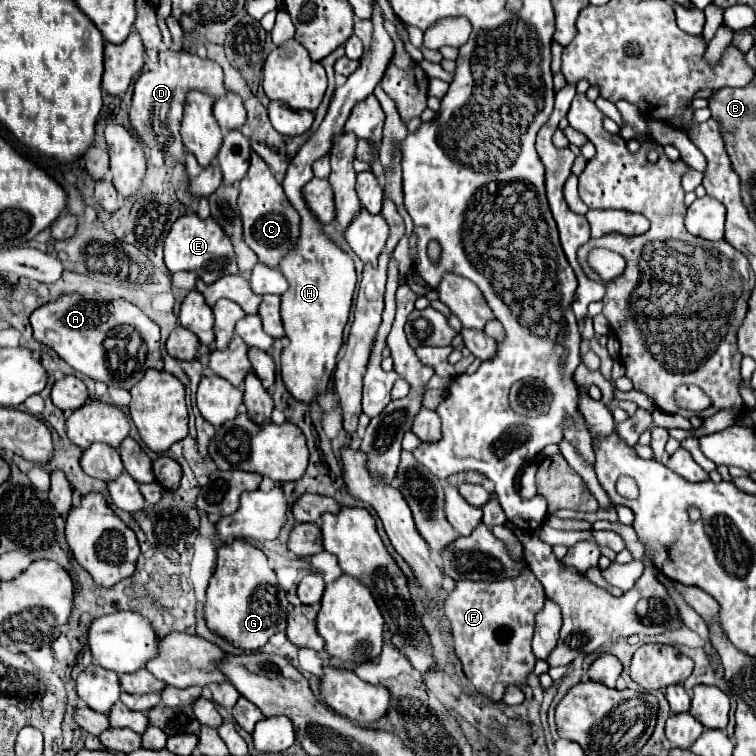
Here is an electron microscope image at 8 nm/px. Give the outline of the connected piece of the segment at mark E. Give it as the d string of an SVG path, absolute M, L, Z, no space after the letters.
M187 212L175 220L165 238L165 264L171 274L181 270L195 272L205 284L213 284L217 278L237 274L235 252L229 238L213 218L201 220L195 212Z

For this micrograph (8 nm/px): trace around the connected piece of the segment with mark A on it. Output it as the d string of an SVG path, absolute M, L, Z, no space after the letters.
M61 296L37 308L31 314L31 326L35 340L53 348L73 370L109 386L119 384L119 388L129 390L143 378L145 370L163 370L159 326L127 300L107 302L99 296Z

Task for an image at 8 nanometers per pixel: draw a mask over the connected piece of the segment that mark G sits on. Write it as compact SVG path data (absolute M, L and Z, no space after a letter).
M233 540L231 544L223 544L219 548L217 566L207 588L207 628L241 650L259 650L273 634L285 632L287 612L287 592L281 590L263 550L247 540Z

